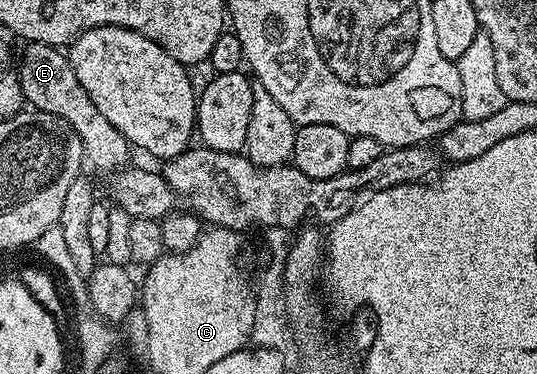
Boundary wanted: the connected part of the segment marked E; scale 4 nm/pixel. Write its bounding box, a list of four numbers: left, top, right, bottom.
[16,41,132,175]

